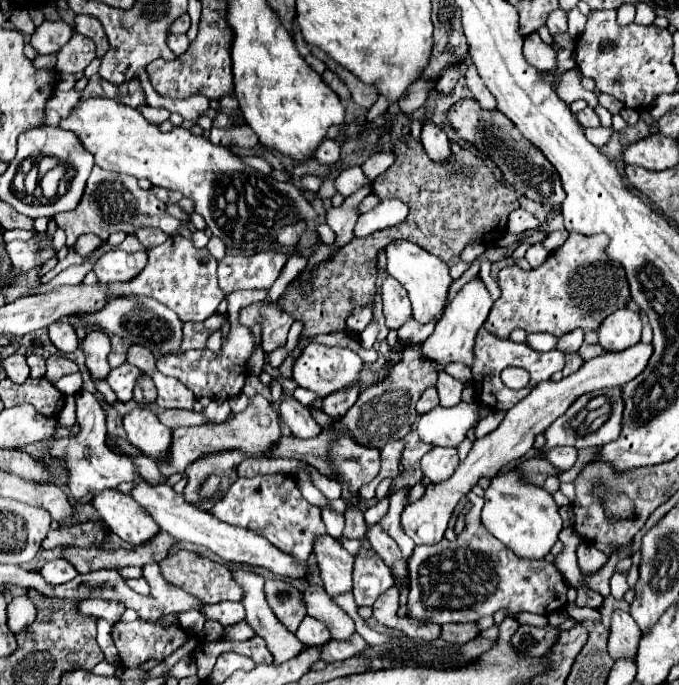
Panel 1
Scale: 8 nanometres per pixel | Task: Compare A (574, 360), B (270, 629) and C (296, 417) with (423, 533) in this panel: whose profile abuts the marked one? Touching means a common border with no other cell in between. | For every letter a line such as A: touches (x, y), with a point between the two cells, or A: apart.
A: touches (575, 371)
B: apart
C: apart

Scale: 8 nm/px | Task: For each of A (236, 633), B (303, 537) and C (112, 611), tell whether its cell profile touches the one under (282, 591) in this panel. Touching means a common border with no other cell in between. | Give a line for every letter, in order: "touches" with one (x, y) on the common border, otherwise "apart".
A: apart
B: apart
C: apart

